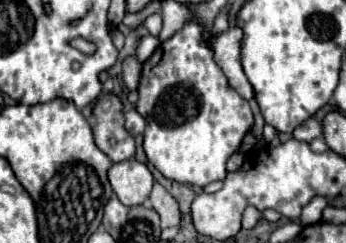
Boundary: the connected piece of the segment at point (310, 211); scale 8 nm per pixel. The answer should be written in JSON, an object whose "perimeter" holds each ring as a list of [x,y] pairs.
{"perimeter":[[[316,197],[316,199],[312,199],[312,201],[304,207],[302,217],[300,217],[300,223],[302,223],[302,225],[318,223],[320,217],[322,217],[322,211],[326,209],[326,205],[328,205],[328,199],[326,199],[326,197]]]}

